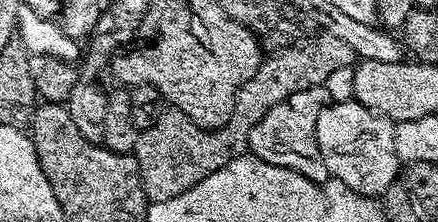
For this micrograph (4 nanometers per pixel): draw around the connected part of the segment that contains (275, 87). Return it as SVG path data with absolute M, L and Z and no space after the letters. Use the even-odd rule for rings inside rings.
M321 31L315 32L315 34L315 37L307 36L295 45L288 46L287 49L271 52L263 60L256 75L252 75L252 79L248 79L248 83L244 83L240 87L240 91L234 96L232 115L228 119L228 123L224 123L220 128L201 129L195 121L188 119L188 115L184 115L178 109L168 107L162 112L160 119L156 119L156 123L152 123L152 127L141 130L138 142L134 144L133 154L140 167L140 183L144 187L147 202L176 199L181 193L190 192L192 187L196 187L196 183L200 183L204 179L208 179L208 175L220 171L220 167L228 164L233 157L247 152L252 127L256 123L260 123L260 119L264 119L266 112L272 107L276 107L276 103L284 103L284 99L288 99L288 95L296 95L296 91L308 91L317 85L326 85L333 73L340 72L349 61L355 60L348 43L336 39L336 35L328 35Z

